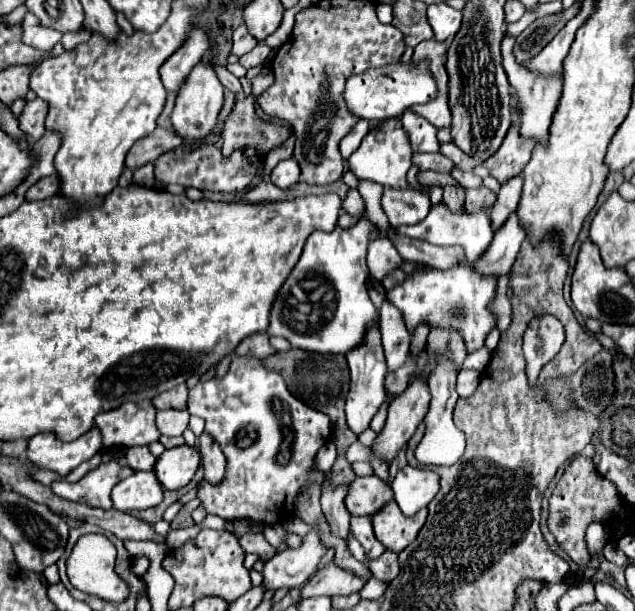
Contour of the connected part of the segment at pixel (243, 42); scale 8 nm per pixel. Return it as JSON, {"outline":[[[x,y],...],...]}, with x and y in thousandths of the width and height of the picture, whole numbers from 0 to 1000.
{"outline":[[[376,39],[373,49],[367,52],[367,65],[364,65],[364,72],[367,72],[367,75],[364,75],[364,88],[370,88],[370,92],[383,92],[383,88],[389,88],[392,82],[402,79],[405,65],[398,65],[398,59],[389,56],[386,39]]]}

